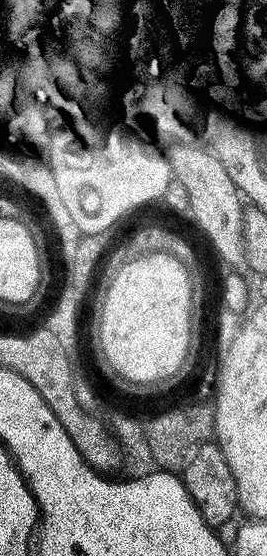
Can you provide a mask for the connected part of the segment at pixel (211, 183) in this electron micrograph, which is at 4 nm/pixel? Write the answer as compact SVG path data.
M192 142L173 143L168 150L170 160L170 173L172 177L185 185L187 195L189 195L190 206L188 214L193 218L195 224L202 230L208 238L217 254L233 269L241 269L246 262L243 246L243 209L244 199L232 181L232 176L228 176L224 164L219 160L217 153L213 149L205 150L205 145Z

